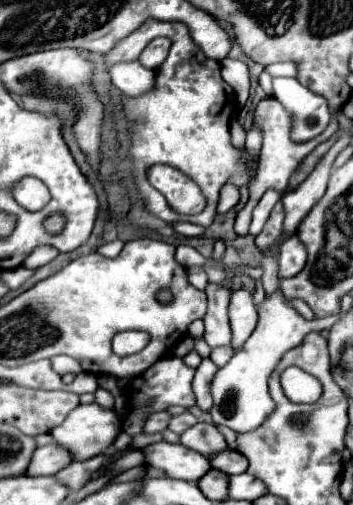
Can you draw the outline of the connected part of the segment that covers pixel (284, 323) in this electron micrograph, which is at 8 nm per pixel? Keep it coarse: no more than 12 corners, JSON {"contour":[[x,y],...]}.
{"contour":[[280,289],[212,381],[212,421],[258,429],[276,409],[268,379],[282,355],[328,321],[304,319]]}

